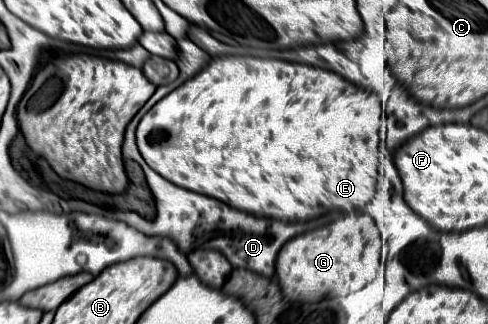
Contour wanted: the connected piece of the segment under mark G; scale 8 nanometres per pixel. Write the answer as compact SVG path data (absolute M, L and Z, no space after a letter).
M345 214L343 218L323 228L301 234L299 238L291 238L291 242L287 242L283 250L279 250L277 280L283 290L283 296L289 302L319 302L327 294L331 296L361 290L363 286L375 280L379 264L381 264L381 234L377 222L371 222L369 214Z

